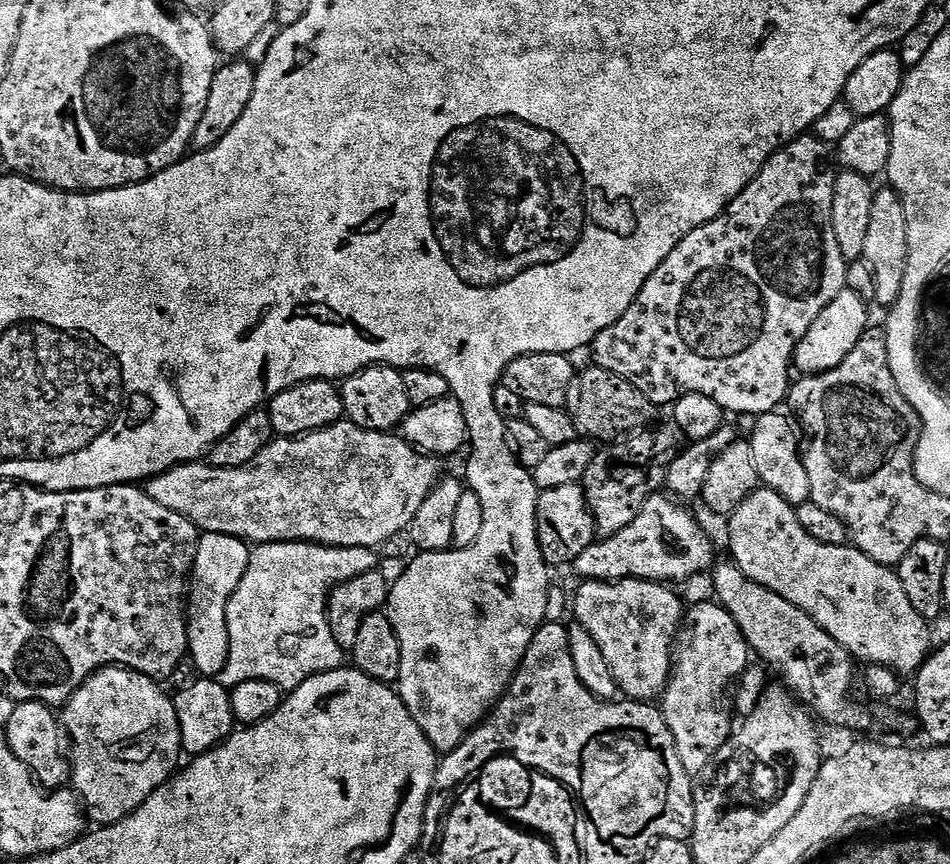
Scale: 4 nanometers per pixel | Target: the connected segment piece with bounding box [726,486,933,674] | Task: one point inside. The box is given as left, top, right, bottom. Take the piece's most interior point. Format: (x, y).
(860, 603)

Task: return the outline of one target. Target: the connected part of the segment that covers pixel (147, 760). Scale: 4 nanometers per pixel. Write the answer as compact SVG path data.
M104 668L96 672L74 693L62 708L62 728L76 745L72 752L77 760L70 764L70 784L80 797L89 821L93 825L117 824L154 790L167 784L181 763L180 727L176 717L176 705L171 695L163 692L157 681L134 672L131 668Z

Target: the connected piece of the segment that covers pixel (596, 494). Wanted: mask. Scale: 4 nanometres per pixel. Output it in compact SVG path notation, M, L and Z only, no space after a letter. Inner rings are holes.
M641 430L631 433L597 451L596 457L590 462L582 481L584 497L588 503L588 509L592 511L592 517L596 523L597 533L601 537L613 536L634 518L642 510L642 506L648 497L657 491L656 488L665 483L666 472L663 467L656 468L664 455L667 457L668 440L664 436L655 436L652 430Z

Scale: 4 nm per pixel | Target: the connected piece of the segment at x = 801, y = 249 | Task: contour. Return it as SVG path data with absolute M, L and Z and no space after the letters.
M815 138L791 140L786 147L778 149L762 166L760 173L742 190L742 194L738 194L728 203L728 210L718 218L706 222L706 226L698 226L698 230L686 234L686 238L682 238L682 242L678 242L678 246L670 250L658 270L654 270L650 278L646 278L642 290L636 292L634 302L630 302L626 314L622 314L618 322L599 332L590 345L590 353L592 352L596 359L593 360L595 367L610 370L610 374L618 374L618 378L626 378L630 386L642 390L642 394L646 394L646 398L650 398L650 402L657 406L671 406L685 392L693 392L706 394L706 398L714 398L714 402L718 402L718 406L722 406L728 414L737 412L740 416L755 418L777 411L788 398L788 368L790 372L798 342L806 334L806 330L810 330L818 314L822 314L822 310L826 310L826 306L830 306L830 302L834 302L834 298L838 298L838 294L845 291L849 261L842 258L842 250L838 250L838 238L834 238L832 207L837 173L832 172L831 163L833 164L829 145Z

